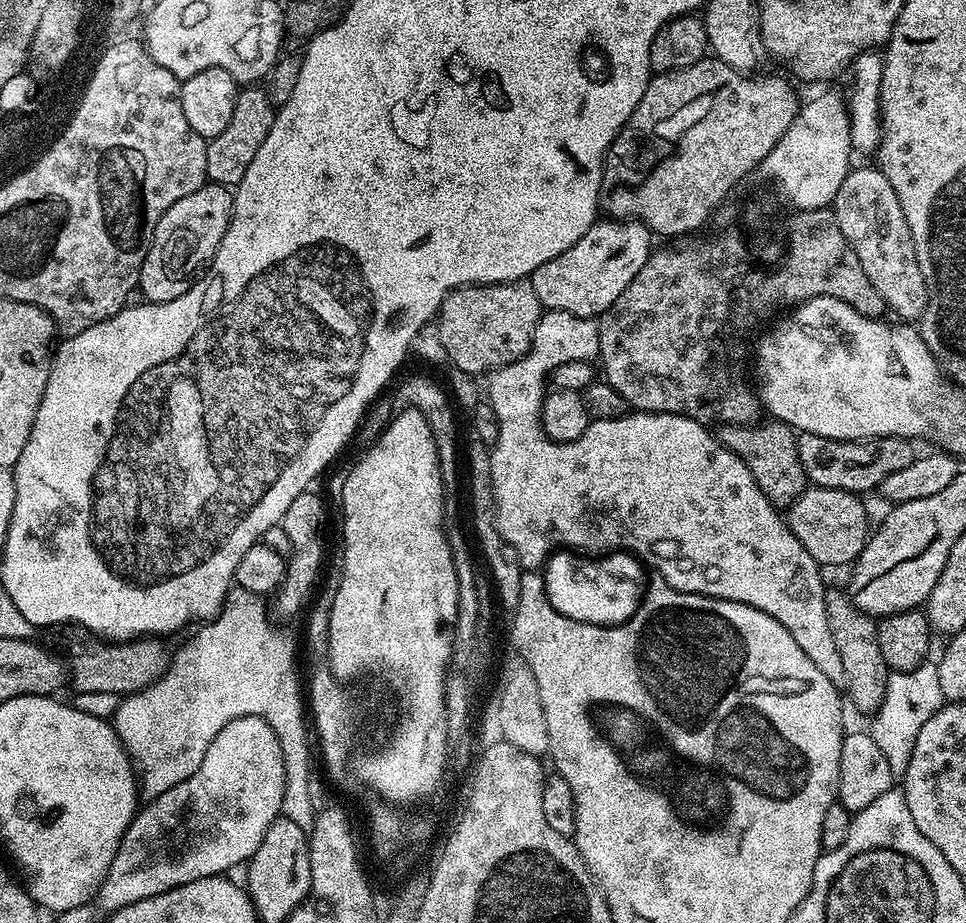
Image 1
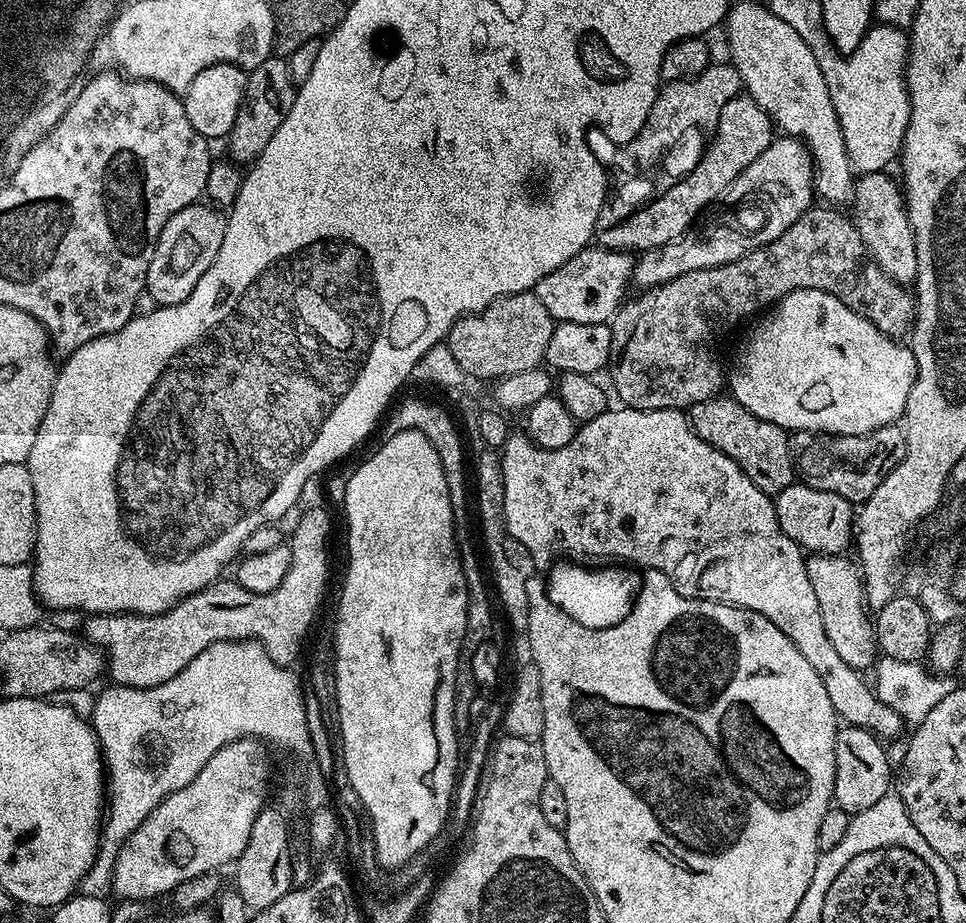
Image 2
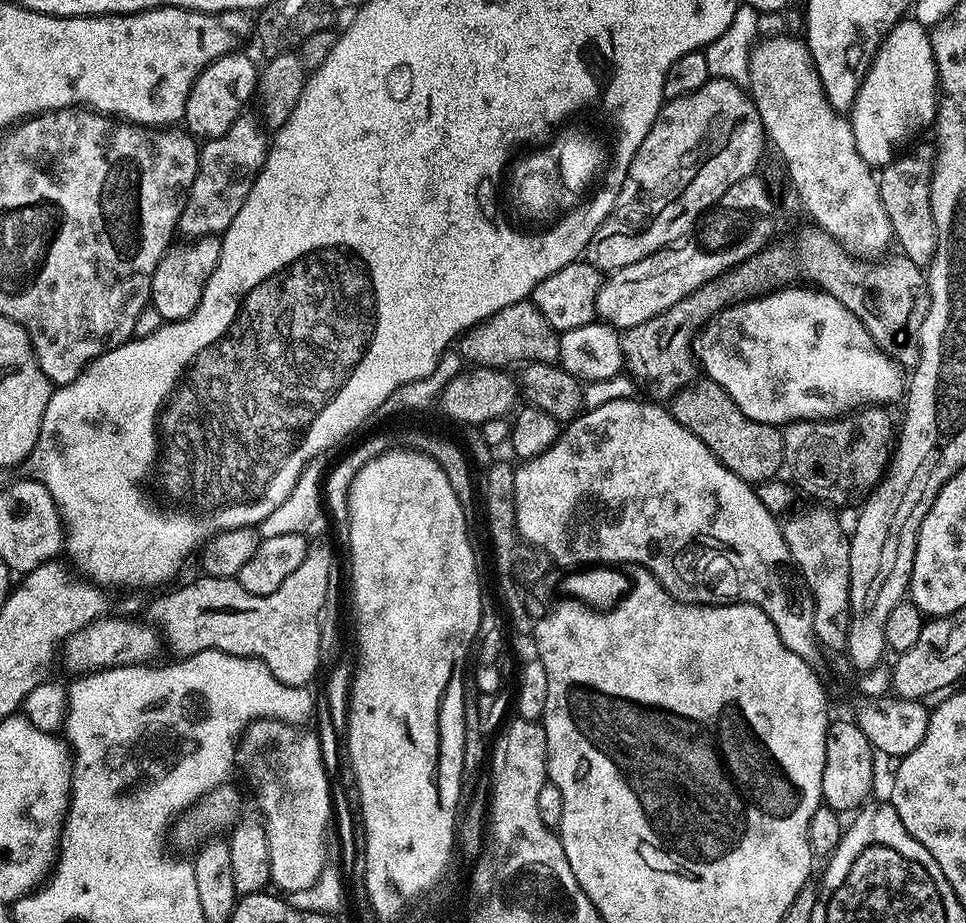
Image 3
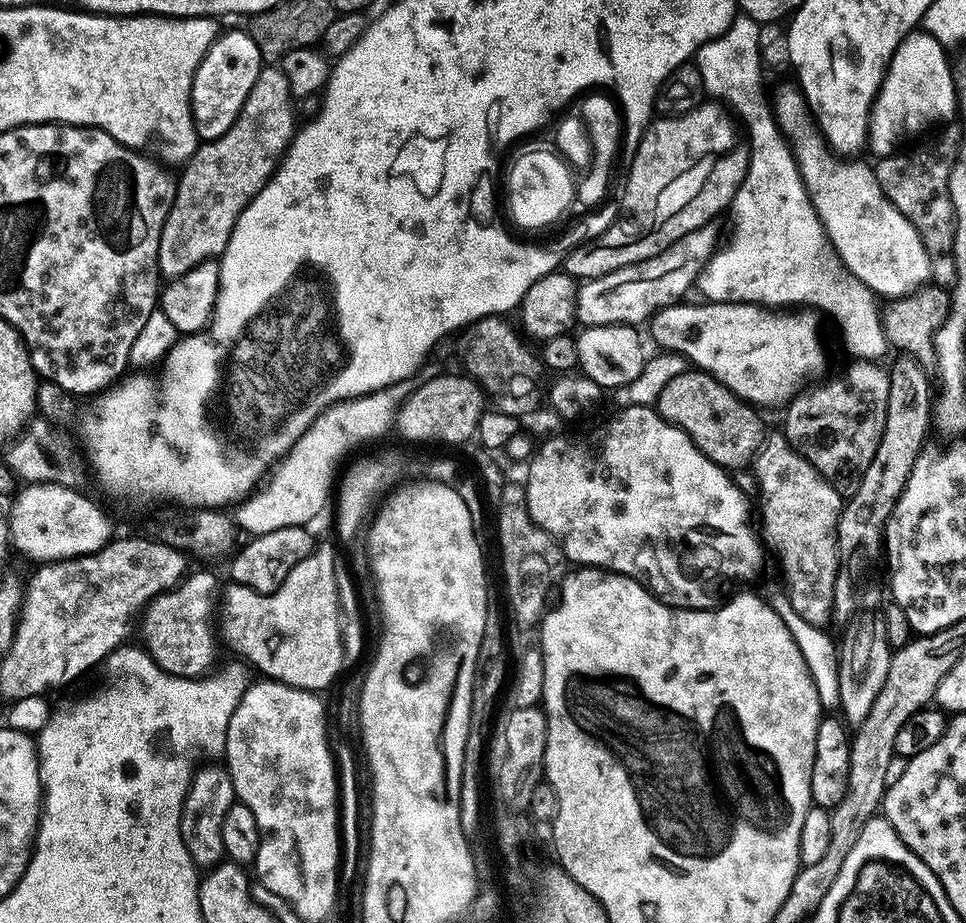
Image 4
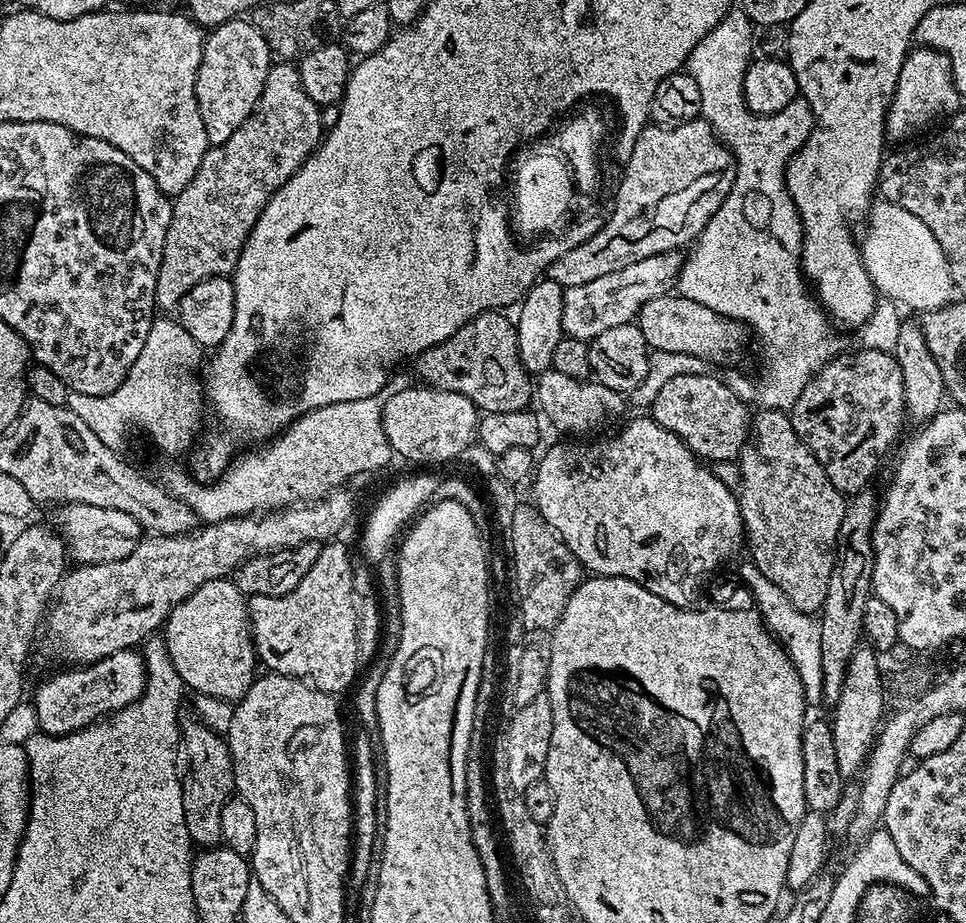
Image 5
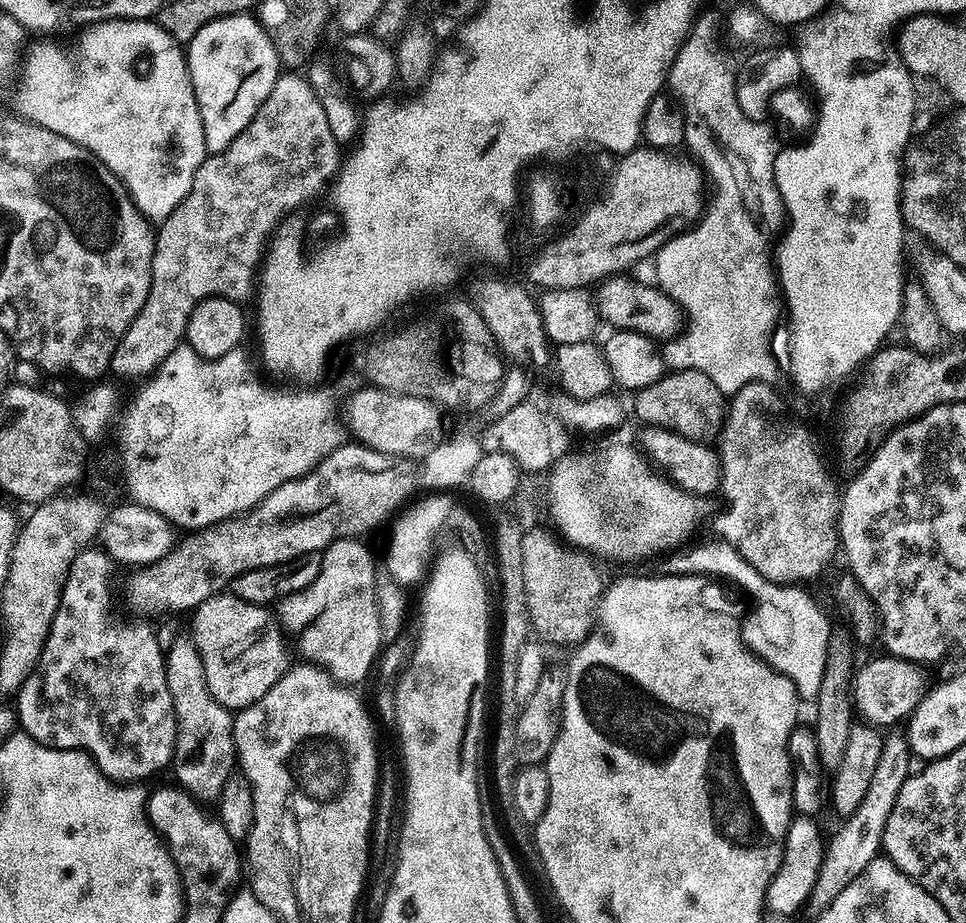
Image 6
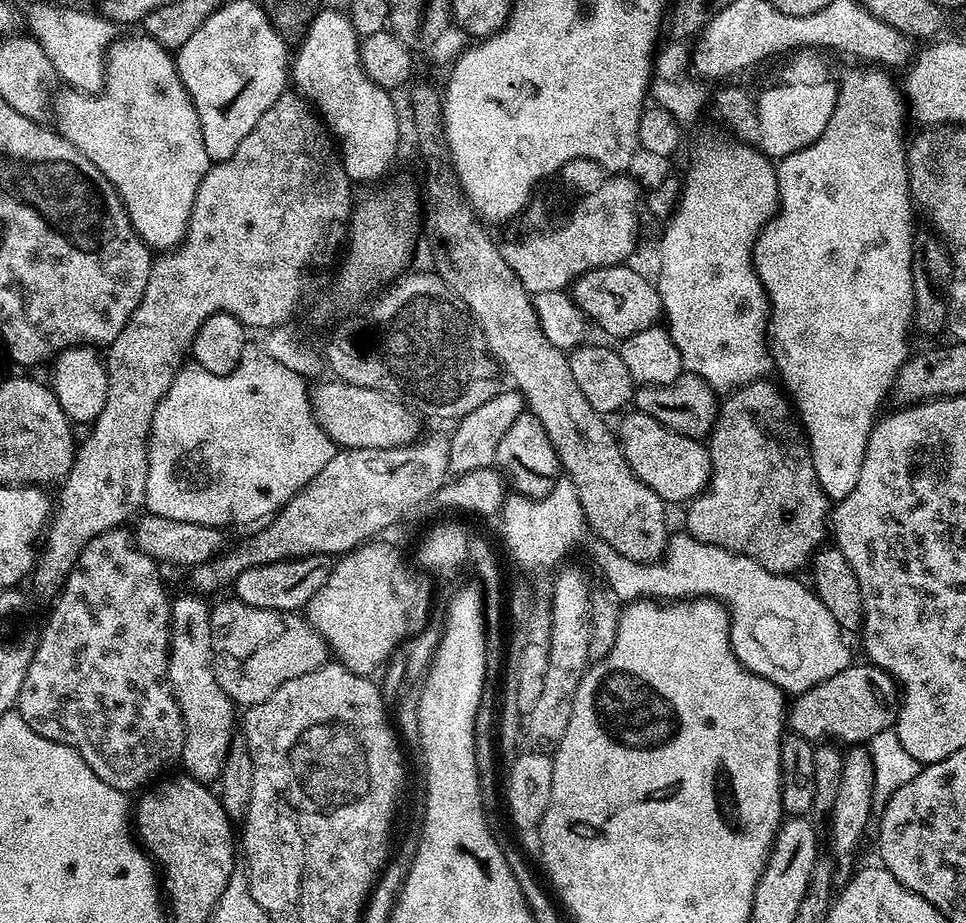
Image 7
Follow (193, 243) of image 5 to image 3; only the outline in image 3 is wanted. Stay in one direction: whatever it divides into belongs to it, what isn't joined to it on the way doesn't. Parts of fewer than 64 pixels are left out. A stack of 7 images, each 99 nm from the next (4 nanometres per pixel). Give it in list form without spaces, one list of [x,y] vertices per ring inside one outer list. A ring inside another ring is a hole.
[[[240,115],[230,130],[226,130],[226,134],[200,144],[198,172],[194,174],[194,182],[184,199],[180,215],[178,232],[184,235],[181,237],[219,237],[230,226],[230,222],[234,222],[238,210],[242,210],[242,202],[246,202],[246,194],[250,194],[266,162],[270,143],[265,125],[248,115]]]

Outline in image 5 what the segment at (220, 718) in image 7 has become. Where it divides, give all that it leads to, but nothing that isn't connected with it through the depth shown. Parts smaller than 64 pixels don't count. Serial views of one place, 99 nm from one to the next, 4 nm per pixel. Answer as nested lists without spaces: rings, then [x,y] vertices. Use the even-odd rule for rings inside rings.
[[[185,719],[182,724],[182,752],[183,755],[184,752],[188,755],[188,760],[192,763],[188,768],[188,773],[185,771],[182,776],[182,814],[186,822],[188,839],[201,849],[215,848],[221,843],[222,806],[226,806],[226,802],[234,796],[232,755],[228,749],[227,739],[199,719]]]

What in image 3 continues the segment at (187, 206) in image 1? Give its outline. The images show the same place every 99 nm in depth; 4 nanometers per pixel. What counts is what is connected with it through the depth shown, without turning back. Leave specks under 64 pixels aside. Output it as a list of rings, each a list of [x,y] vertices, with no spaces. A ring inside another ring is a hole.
[[[201,236],[189,239],[187,242],[173,243],[152,275],[151,307],[158,310],[161,321],[184,320],[198,306],[202,298],[202,290],[214,274],[220,257],[220,240],[214,236]]]

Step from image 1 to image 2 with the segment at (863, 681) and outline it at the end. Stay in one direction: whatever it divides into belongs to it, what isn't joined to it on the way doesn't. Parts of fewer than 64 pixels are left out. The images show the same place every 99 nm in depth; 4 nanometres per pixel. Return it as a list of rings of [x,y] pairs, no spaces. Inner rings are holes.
[[[809,555],[806,559],[806,574],[810,574],[810,586],[818,598],[818,610],[822,614],[822,630],[830,638],[838,658],[846,666],[857,670],[871,669],[878,659],[876,626],[870,609],[864,602],[864,577],[859,567],[841,555]]]

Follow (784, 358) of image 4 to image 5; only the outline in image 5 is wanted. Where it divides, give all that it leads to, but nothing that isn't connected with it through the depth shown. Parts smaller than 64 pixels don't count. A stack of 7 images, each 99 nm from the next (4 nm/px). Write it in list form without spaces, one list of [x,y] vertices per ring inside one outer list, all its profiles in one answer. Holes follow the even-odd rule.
[[[679,294],[659,296],[643,304],[638,323],[649,349],[657,352],[697,356],[705,362],[712,363],[713,360],[720,364],[724,356],[736,356],[744,348],[745,325],[710,310],[710,306],[702,306],[702,302],[694,302]]]

